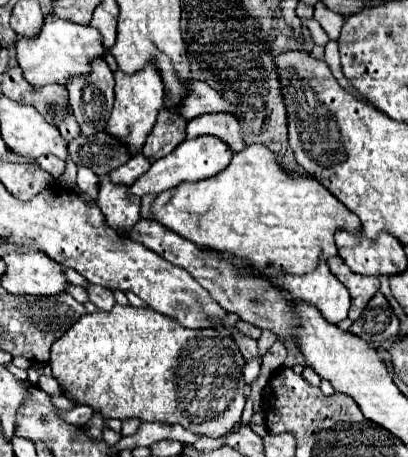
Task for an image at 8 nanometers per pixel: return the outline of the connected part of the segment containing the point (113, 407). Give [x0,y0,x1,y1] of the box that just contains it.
[49,304,245,438]

